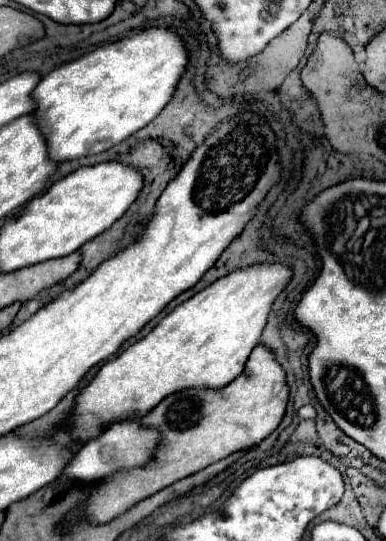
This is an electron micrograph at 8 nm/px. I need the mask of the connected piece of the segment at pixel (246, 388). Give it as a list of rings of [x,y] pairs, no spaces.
[[[259,343],[245,371],[221,389],[183,389],[167,395],[149,415],[141,419],[145,427],[157,427],[163,433],[161,447],[151,463],[137,471],[119,471],[101,481],[93,503],[85,507],[93,523],[107,523],[127,513],[139,501],[159,493],[161,489],[203,471],[215,461],[229,457],[231,453],[249,449],[269,437],[281,423],[289,401],[289,387],[285,383],[285,371],[277,363],[273,351]]]

